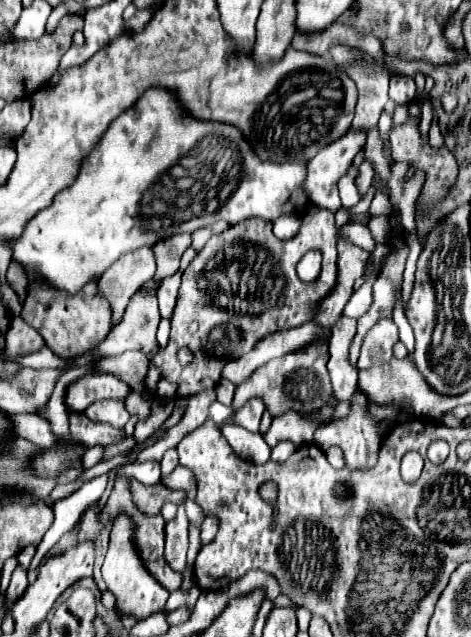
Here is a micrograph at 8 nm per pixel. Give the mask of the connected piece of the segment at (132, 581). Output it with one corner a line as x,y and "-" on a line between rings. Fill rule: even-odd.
119,515
113,521
113,529
111,529
111,543
109,543
109,551
105,555
105,563
101,567
103,571
103,581
107,585
107,589
115,595
115,615
117,619
123,617
135,617
137,621
147,619
153,613
159,613
165,609
165,604
169,597
169,591
163,589
151,575
149,571
143,567
135,547
133,547
133,523
127,515

